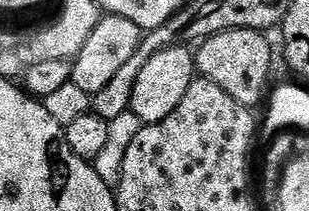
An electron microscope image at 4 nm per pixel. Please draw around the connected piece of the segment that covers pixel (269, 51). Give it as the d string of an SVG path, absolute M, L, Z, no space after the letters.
M228 29L205 38L195 49L196 72L211 83L219 83L219 87L223 87L223 91L227 91L231 99L250 107L257 107L257 104L260 106L266 100L267 90L270 88L269 72L273 69L273 49L265 37L268 36L260 29Z

